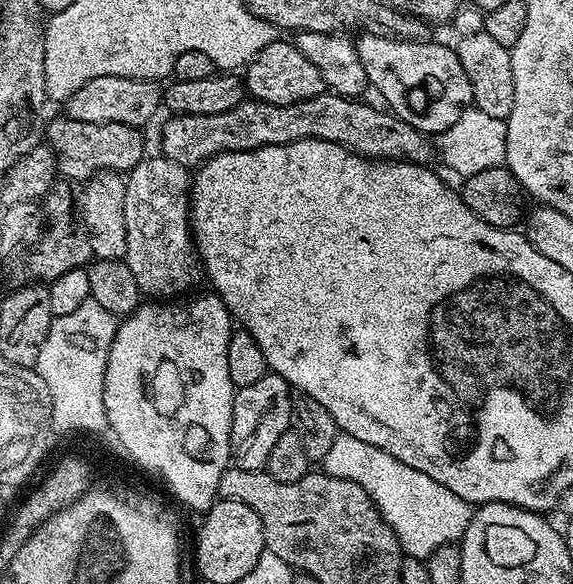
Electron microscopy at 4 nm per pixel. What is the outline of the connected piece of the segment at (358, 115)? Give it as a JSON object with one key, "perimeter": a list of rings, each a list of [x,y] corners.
{"perimeter":[[[326,92],[311,100],[282,106],[246,100],[231,108],[231,112],[219,112],[215,116],[179,114],[170,117],[170,122],[161,130],[160,153],[175,160],[175,164],[197,168],[209,158],[223,152],[254,150],[314,138],[345,146],[362,154],[364,158],[432,163],[435,146],[426,135],[388,109],[381,108],[381,111],[377,111],[375,107],[361,101],[365,100],[354,100],[341,94]]]}

